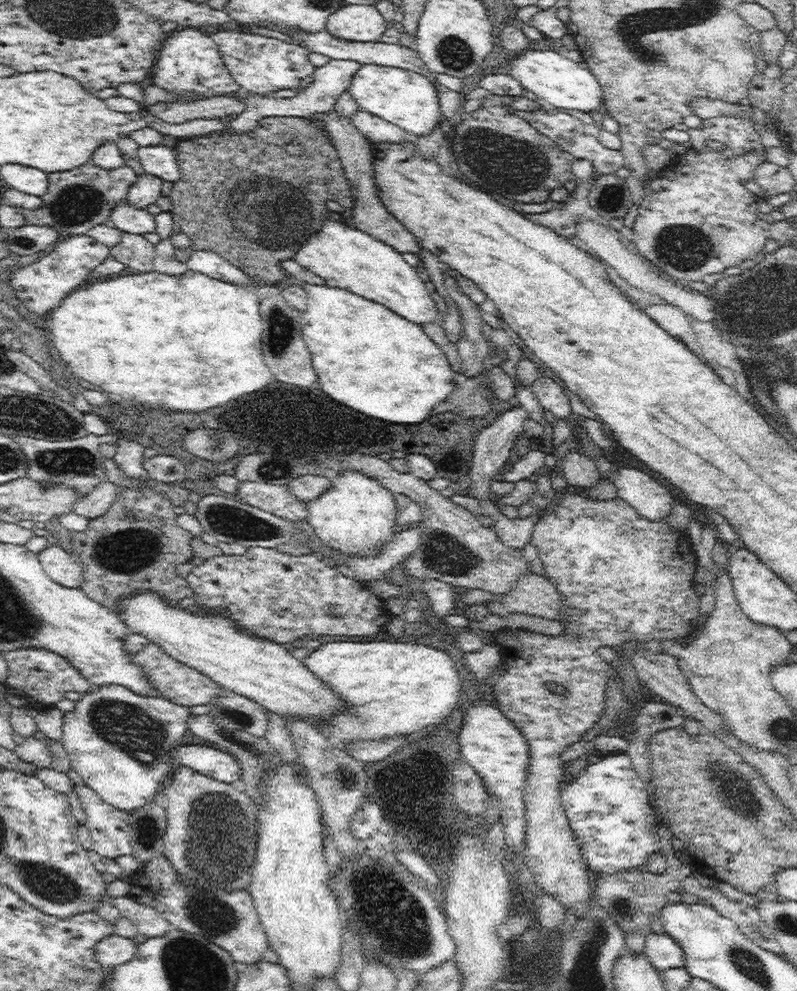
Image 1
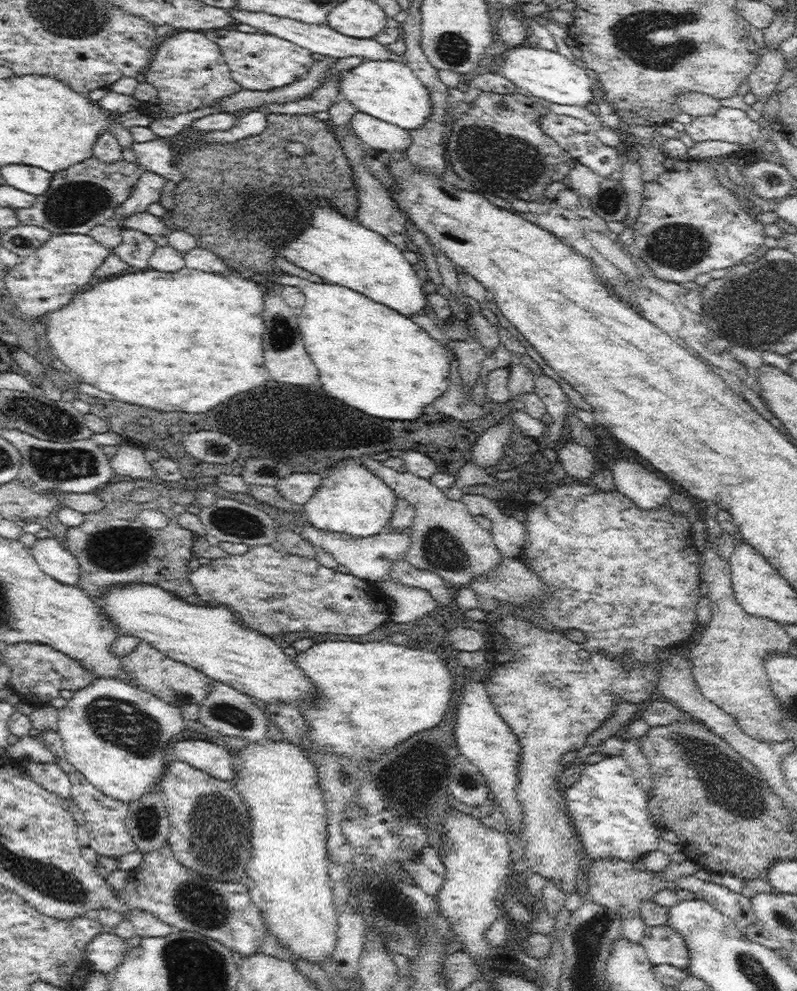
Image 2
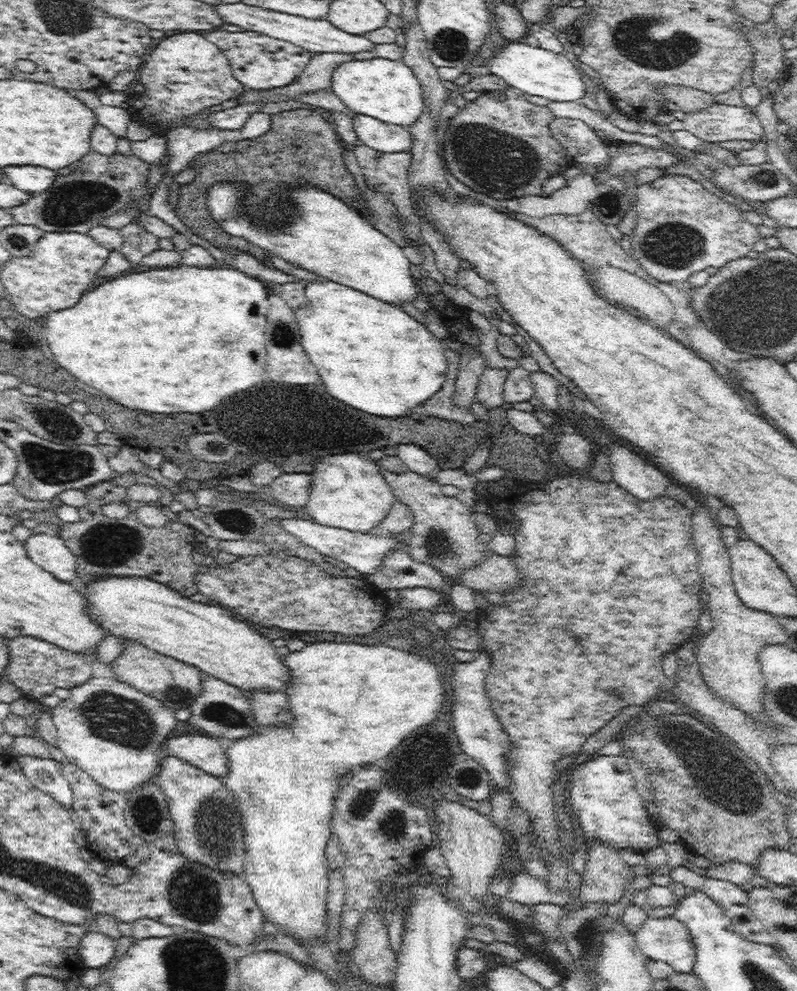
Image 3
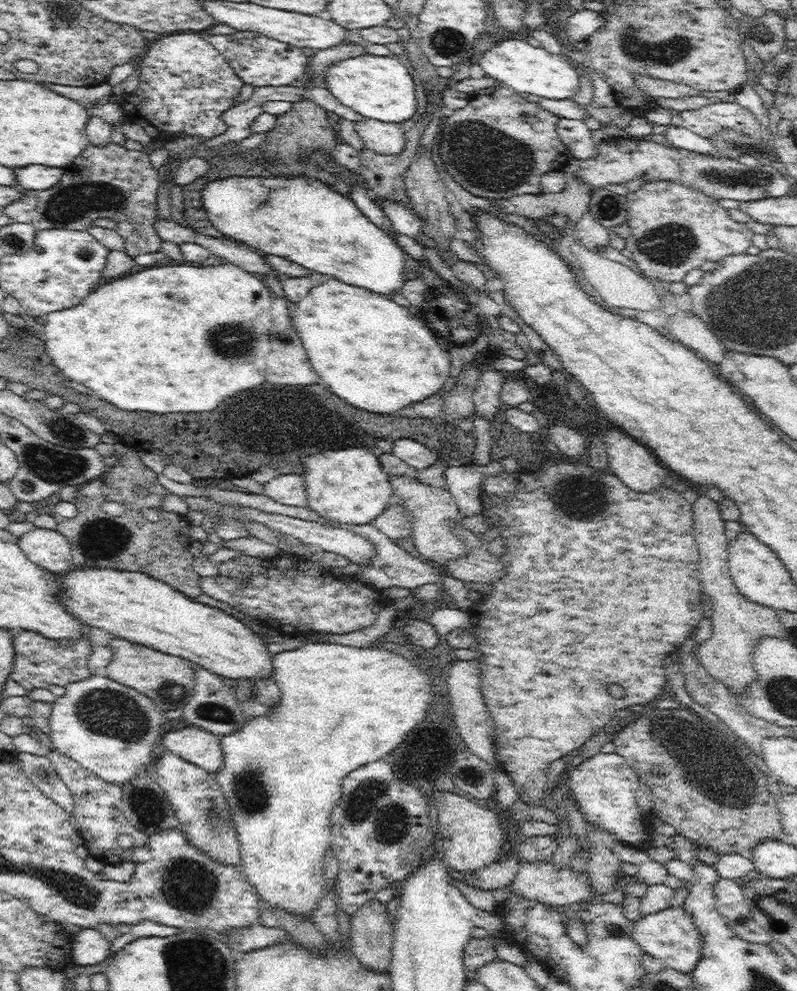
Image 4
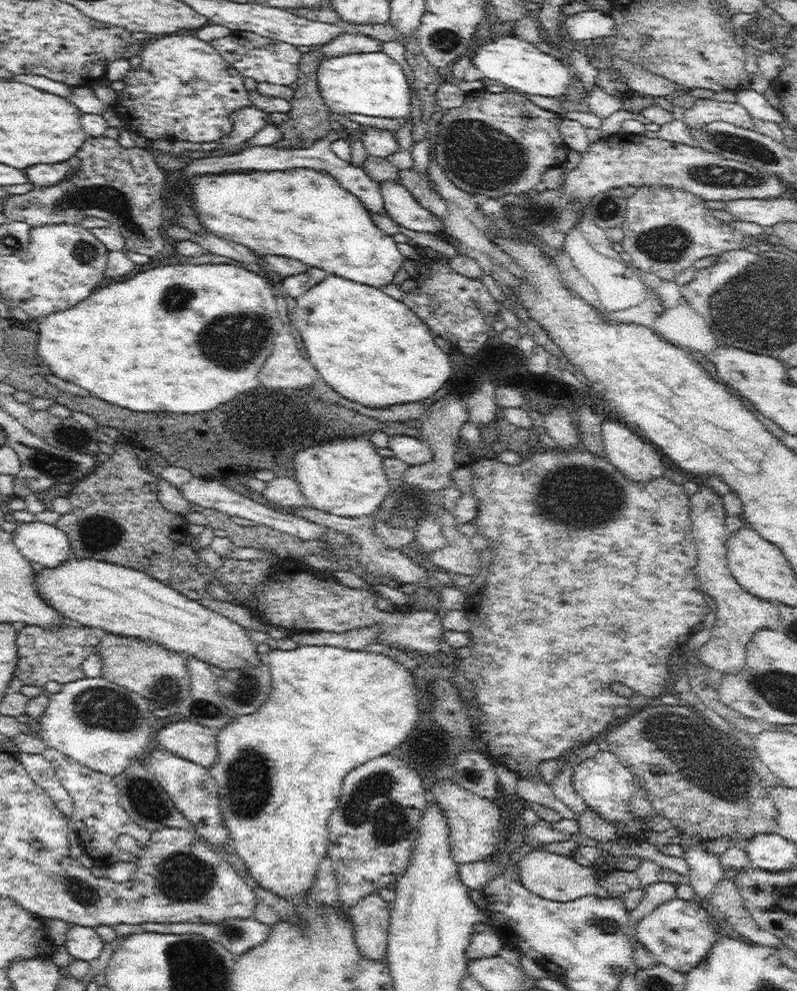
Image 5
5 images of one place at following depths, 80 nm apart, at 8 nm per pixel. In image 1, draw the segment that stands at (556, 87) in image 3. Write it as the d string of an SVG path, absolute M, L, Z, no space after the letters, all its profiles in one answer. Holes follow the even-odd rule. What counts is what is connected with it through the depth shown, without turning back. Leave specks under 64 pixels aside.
M530 48L510 56L508 66L509 75L520 82L525 91L548 101L556 109L582 111L591 114L604 105L603 88L601 88L592 71L589 68L582 68L579 62L565 57L562 52L537 51Z

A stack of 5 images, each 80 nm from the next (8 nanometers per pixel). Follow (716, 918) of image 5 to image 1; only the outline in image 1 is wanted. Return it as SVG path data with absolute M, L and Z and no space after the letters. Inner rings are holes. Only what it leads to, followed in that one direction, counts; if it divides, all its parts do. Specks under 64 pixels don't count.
M654 932L647 934L645 950L645 955L658 972L667 968L685 966L686 959L682 947L666 933L657 934Z

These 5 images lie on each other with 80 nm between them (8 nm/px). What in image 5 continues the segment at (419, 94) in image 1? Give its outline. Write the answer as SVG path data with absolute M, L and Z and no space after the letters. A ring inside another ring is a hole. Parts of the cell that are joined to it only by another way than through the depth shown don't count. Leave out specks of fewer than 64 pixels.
M385 50L324 57L317 70L324 105L336 114L365 114L382 118L408 117L411 94L408 80L396 60Z

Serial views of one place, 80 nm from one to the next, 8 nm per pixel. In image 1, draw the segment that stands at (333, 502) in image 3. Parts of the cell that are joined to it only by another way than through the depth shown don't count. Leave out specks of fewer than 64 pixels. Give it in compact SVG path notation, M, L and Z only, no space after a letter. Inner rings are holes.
M345 470L336 475L328 490L307 503L307 512L307 522L314 528L320 544L336 549L344 556L375 557L391 539L393 528L397 524L397 504L391 490L384 488L376 479L352 470Z

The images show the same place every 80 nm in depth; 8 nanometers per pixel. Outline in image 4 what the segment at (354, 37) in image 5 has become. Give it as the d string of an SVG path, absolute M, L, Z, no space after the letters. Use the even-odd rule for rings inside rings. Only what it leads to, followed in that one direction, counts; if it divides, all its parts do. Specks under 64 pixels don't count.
M342 43L326 50L319 50L316 54L309 57L306 71L301 77L304 81L304 86L306 88L314 88L318 84L324 86L327 68L339 60L366 54L365 45Z

